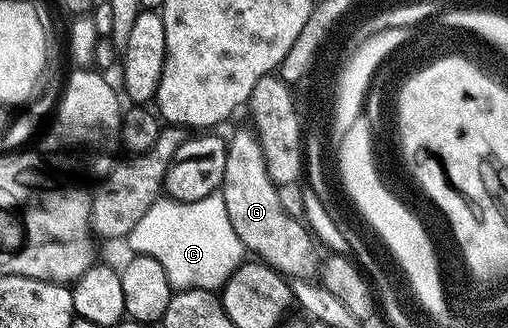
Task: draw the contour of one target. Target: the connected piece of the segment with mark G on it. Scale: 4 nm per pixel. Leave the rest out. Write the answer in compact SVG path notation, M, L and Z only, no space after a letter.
M249 130L237 132L233 137L228 137L225 153L227 166L219 191L227 206L227 218L231 218L235 234L239 234L239 242L243 242L245 249L252 255L254 252L257 255L254 257L260 263L269 265L282 276L312 281L319 272L315 237L301 220L291 218L291 214L279 206L277 184L266 172L257 137Z

